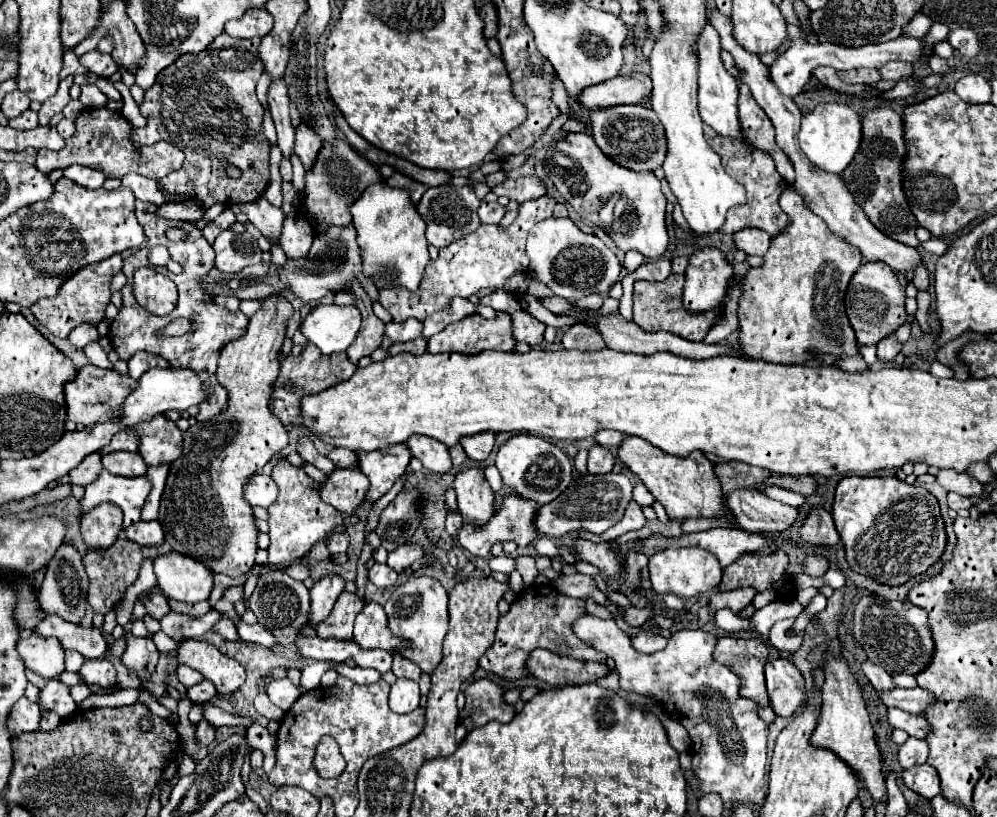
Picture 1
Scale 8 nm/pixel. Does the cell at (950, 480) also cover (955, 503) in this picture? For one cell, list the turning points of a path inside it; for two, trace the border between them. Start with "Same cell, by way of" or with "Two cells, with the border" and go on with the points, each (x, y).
Two cells, with the border (947, 492), (959, 493), (960, 495), (965, 495), (966, 497), (973, 497), (977, 500)

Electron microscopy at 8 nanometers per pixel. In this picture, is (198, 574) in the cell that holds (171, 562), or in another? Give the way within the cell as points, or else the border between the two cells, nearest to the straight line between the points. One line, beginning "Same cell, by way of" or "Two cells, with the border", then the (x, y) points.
Same cell, by way of (183, 573)

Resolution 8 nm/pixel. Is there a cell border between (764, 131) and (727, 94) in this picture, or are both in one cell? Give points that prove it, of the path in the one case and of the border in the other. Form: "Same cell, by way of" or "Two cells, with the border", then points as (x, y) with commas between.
Two cells, with the border (739, 82), (739, 99), (737, 102), (737, 106), (741, 126), (743, 127), (743, 134), (746, 136), (746, 141)

